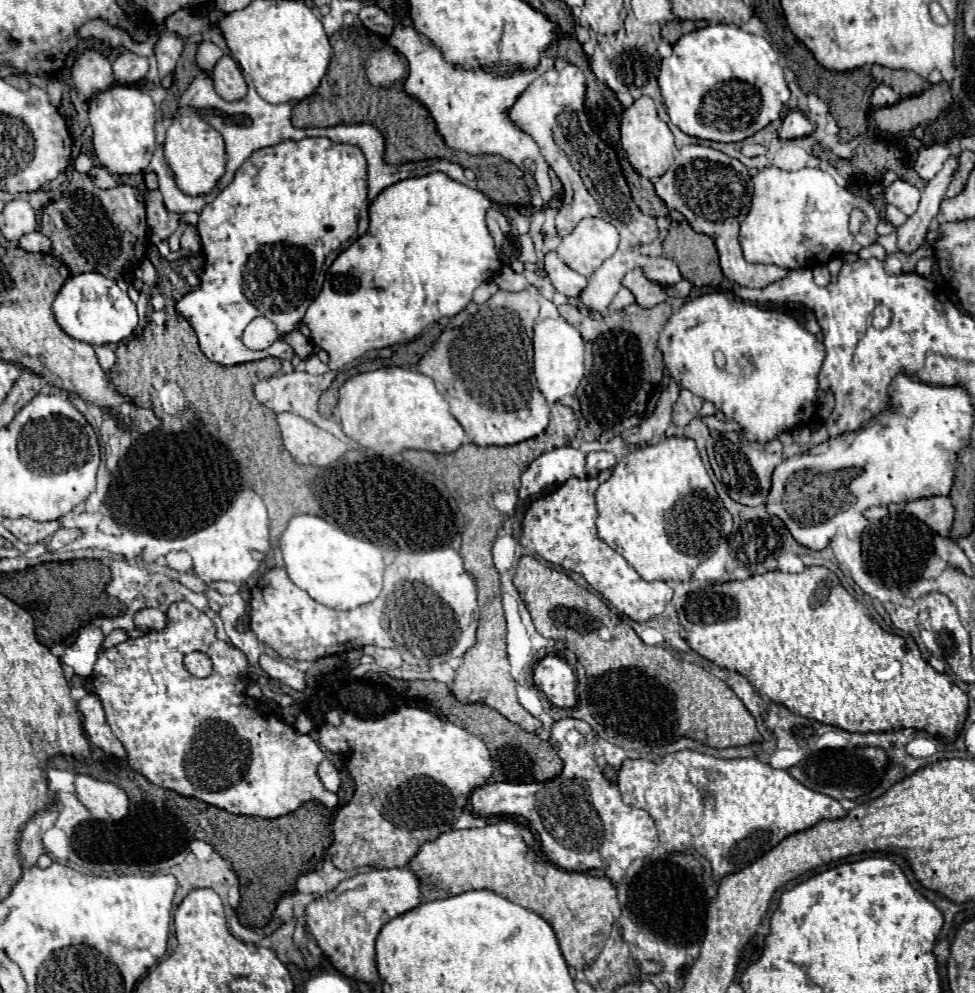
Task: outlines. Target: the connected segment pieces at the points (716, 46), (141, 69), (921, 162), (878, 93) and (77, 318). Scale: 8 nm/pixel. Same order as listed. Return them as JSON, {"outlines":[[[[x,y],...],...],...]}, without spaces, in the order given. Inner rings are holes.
{"outlines":[[[[738,25],[696,29],[674,43],[674,53],[662,59],[658,85],[670,121],[686,135],[738,143],[778,119],[790,99],[778,53],[764,37],[742,31]]],[[[132,51],[120,53],[114,63],[116,63],[116,73],[120,83],[136,83],[144,79],[144,75],[148,73],[148,59],[134,55]]],[[[934,143],[932,147],[924,147],[924,149],[920,149],[918,161],[914,165],[914,171],[920,175],[920,179],[930,181],[942,169],[942,165],[948,159],[948,155],[950,155],[948,145]]],[[[878,85],[874,89],[870,99],[870,107],[872,110],[878,109],[878,107],[888,107],[888,105],[894,105],[900,101],[900,95],[894,93],[888,85]]],[[[82,273],[70,277],[54,299],[54,315],[58,325],[74,339],[86,341],[90,345],[104,343],[120,343],[130,337],[138,325],[136,305],[130,301],[128,293],[124,293],[116,281],[100,275],[100,273]]]]}

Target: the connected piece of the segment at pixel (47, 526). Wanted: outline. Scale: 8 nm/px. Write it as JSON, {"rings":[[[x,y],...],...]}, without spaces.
{"rings":[[[18,517],[18,519],[6,519],[4,525],[8,531],[12,531],[14,537],[18,537],[22,543],[28,543],[28,545],[46,541],[50,535],[54,535],[60,529],[58,519],[38,523],[38,521],[32,521],[28,517]]]}

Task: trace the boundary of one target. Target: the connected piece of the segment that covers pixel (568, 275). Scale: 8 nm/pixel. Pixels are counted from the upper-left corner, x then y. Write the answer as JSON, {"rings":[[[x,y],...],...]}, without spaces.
{"rings":[[[554,251],[544,255],[544,269],[556,291],[564,293],[566,297],[578,297],[586,287],[586,277],[572,271]]]}

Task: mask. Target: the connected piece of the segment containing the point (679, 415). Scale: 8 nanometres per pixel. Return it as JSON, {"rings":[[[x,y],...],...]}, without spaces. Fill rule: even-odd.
{"rings":[[[682,389],[682,391],[680,391],[680,397],[678,397],[676,405],[674,405],[674,415],[672,415],[674,425],[686,427],[692,419],[698,417],[702,403],[704,403],[704,401],[702,401],[700,397],[696,397],[694,393],[690,393],[688,389]]]}

